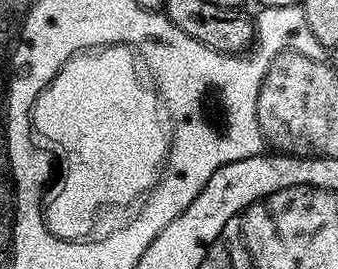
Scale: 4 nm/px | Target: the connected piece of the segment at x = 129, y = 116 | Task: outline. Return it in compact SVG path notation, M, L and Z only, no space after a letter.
M116 39L110 47L98 43L78 47L75 57L64 61L60 77L52 77L50 91L38 105L36 121L40 131L58 141L68 153L66 183L45 181L41 184L40 195L37 195L37 210L52 239L71 246L95 246L105 244L107 239L130 229L160 187L161 183L150 181L162 151L164 163L171 163L175 132L178 130L170 109L166 109L160 100L147 58L138 45Z

